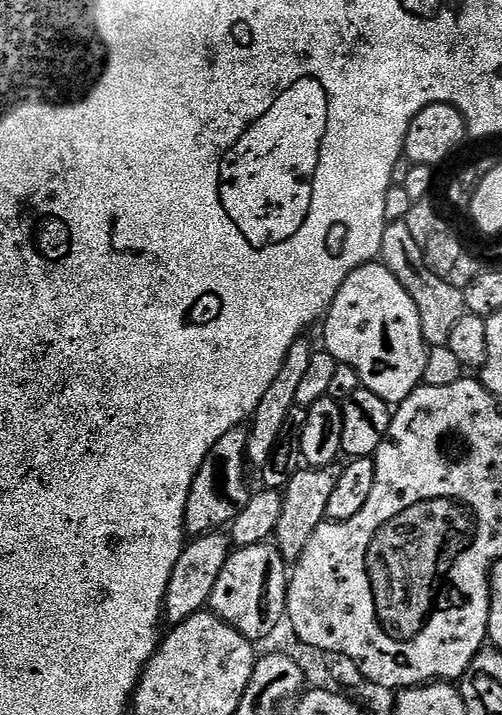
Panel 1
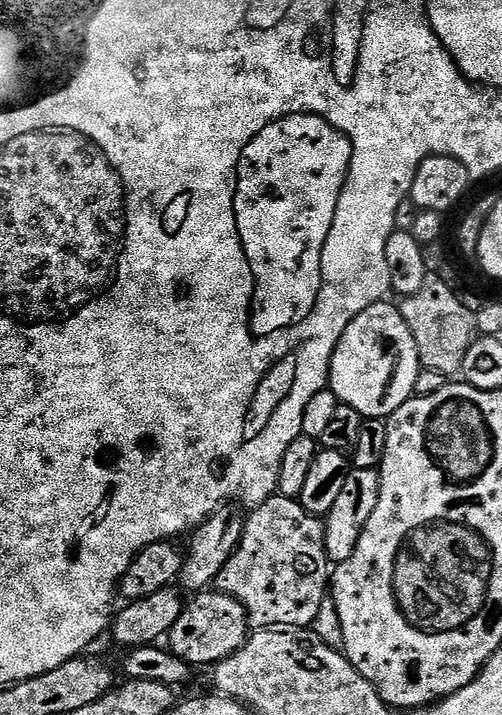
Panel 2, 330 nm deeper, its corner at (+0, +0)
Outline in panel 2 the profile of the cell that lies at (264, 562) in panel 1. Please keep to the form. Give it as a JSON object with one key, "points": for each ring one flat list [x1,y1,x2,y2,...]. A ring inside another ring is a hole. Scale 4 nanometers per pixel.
{"points":[[205,590,193,595,185,603,184,613,174,622,167,634,167,647,189,666,208,664,215,666,228,656,233,656,250,635,248,614,234,598,215,590]]}

